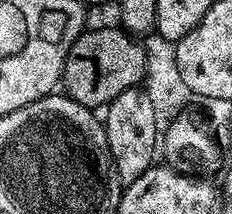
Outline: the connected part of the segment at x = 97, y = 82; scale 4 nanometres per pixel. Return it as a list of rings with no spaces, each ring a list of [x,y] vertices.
[[[100,28],[97,32],[85,30],[72,44],[72,49],[64,59],[64,73],[62,75],[63,91],[72,100],[77,100],[82,106],[93,110],[103,109],[118,98],[118,94],[127,88],[135,88],[142,78],[142,48],[128,40],[129,35],[116,28]]]

